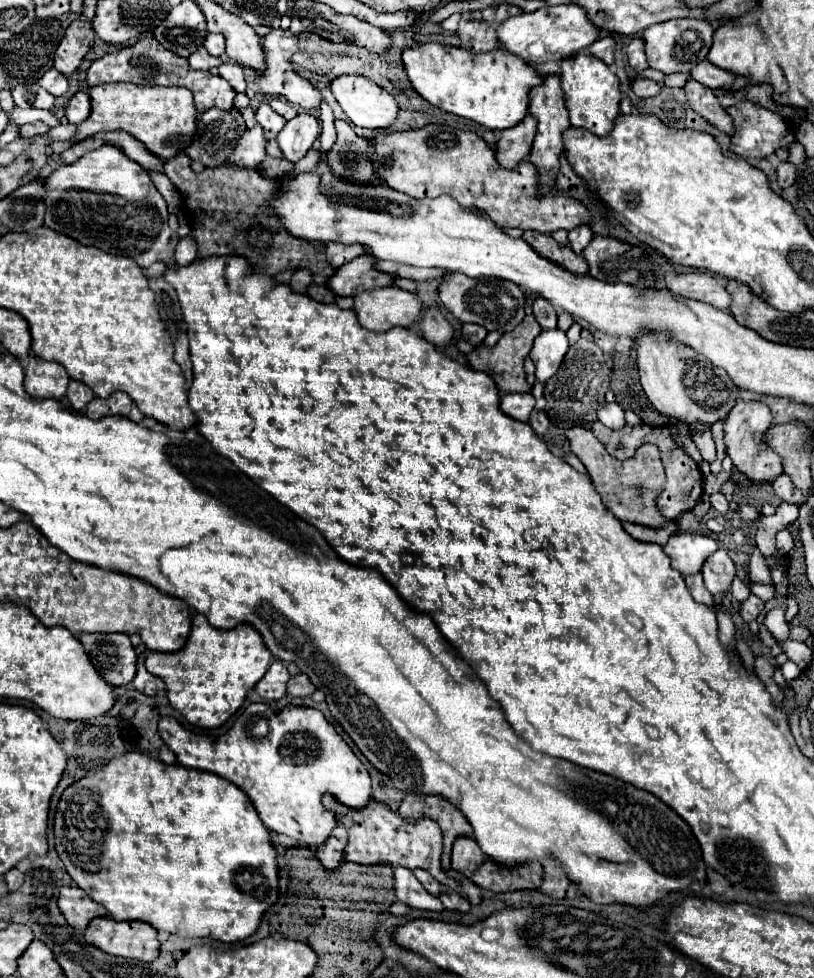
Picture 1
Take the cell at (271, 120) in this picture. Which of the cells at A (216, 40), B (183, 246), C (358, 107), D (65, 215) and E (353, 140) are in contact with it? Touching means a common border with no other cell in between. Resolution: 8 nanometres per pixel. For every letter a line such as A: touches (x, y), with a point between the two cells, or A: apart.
A: apart
B: apart
C: apart
D: apart
E: apart

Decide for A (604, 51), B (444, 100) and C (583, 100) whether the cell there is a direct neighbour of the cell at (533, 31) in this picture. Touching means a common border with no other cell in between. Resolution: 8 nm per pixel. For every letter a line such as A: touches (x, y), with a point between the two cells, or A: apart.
A: touches (592, 43)
B: touches (517, 55)
C: touches (572, 55)

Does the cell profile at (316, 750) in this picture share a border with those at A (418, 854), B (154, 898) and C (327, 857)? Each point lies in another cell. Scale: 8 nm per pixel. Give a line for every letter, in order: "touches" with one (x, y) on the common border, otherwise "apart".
A: touches (341, 802)
B: touches (231, 783)
C: touches (325, 839)

